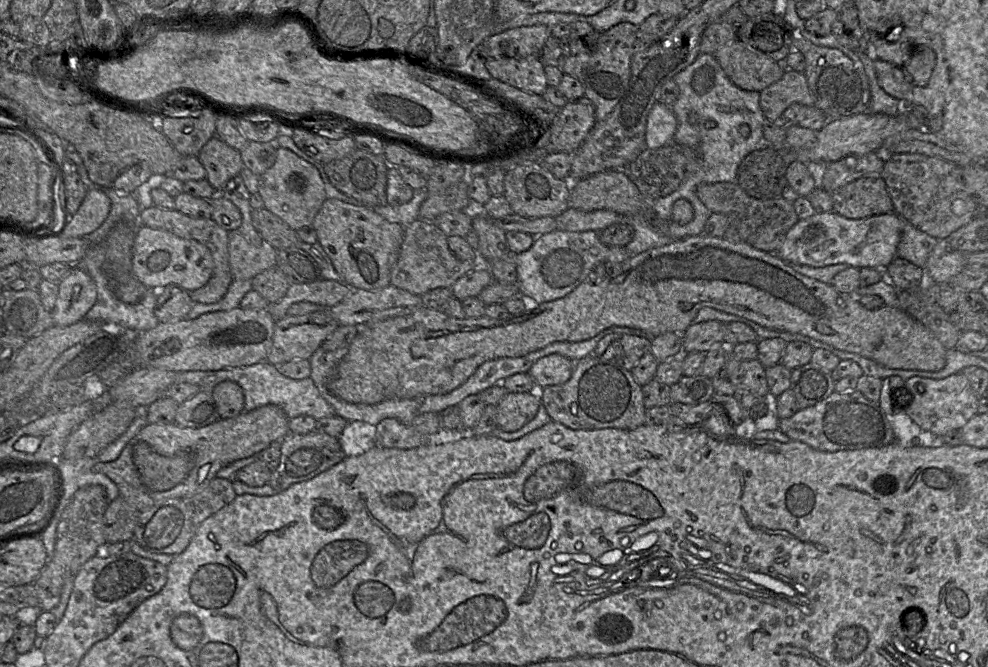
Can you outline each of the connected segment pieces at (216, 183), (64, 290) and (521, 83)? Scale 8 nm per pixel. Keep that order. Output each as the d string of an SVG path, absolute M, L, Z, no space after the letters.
M216 135L202 147L197 157L206 170L207 181L216 192L221 191L245 167L240 151Z
M70 266L69 274L58 284L59 292L53 309L54 326L69 326L82 319L97 300L97 288L80 266Z
M540 57L486 59L485 66L492 78L520 90L542 95L548 86Z

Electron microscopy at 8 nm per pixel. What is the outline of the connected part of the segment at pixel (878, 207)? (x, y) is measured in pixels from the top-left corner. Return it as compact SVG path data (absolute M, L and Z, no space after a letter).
M881 175L861 177L831 194L833 211L848 219L893 212L891 197Z

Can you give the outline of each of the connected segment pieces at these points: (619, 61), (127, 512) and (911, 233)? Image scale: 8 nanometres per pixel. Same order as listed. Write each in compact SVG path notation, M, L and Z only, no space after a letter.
M621 22L600 33L595 51L571 55L563 61L563 74L581 82L585 90L584 96L595 105L597 121L604 120L622 98L629 85L632 57L647 46L641 40L639 26Z
M121 496L109 502L104 514L106 544L131 540L139 511L131 507Z
M903 221L901 239L897 247L897 256L912 264L925 268L927 259L938 239Z

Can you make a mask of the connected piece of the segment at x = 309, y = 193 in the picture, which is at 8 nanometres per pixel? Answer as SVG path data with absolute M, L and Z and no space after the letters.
M283 147L277 149L276 161L273 166L259 176L258 194L264 202L264 208L278 216L295 231L311 226L327 199L319 171L307 161Z

